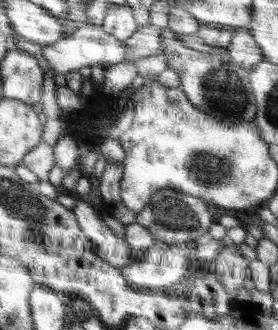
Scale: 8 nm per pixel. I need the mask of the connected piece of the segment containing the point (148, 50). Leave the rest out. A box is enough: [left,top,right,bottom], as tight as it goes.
[120,25,161,65]

